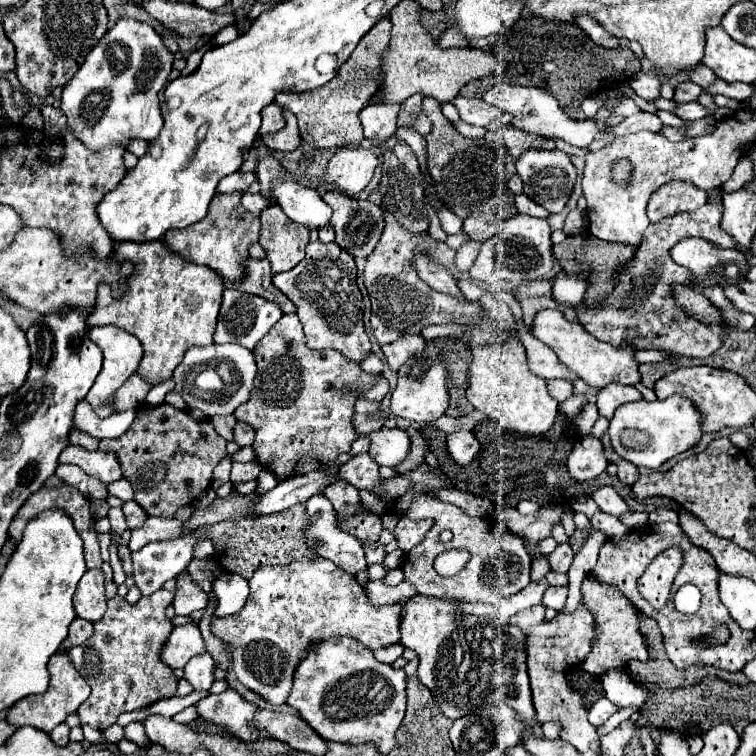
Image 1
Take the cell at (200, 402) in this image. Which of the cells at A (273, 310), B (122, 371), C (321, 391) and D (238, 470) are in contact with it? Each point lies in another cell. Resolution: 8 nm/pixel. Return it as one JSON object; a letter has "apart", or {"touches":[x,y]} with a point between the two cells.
{"A":{"touches":[236,343]},"B":"apart","C":{"touches":[253,382]},"D":"apart"}

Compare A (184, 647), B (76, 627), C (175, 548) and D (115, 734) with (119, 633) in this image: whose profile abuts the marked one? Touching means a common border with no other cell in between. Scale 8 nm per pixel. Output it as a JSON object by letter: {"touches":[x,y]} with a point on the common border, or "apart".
{"A":{"touches":[160,651]},"B":{"touches":[85,641]},"C":{"touches":[152,592]},"D":{"touches":[108,726]}}

